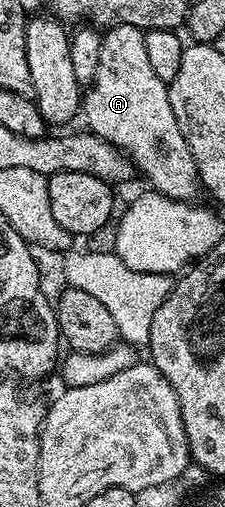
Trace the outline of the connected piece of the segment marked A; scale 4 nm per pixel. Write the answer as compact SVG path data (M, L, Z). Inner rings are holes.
M112 25L102 33L100 47L100 67L96 69L94 84L85 90L80 106L81 116L86 116L85 128L100 139L112 143L125 151L139 174L150 180L149 188L155 193L163 193L177 201L193 202L200 193L198 168L192 159L192 151L172 115L172 103L167 82L156 79L148 60L148 51L144 48L146 33L131 25Z

